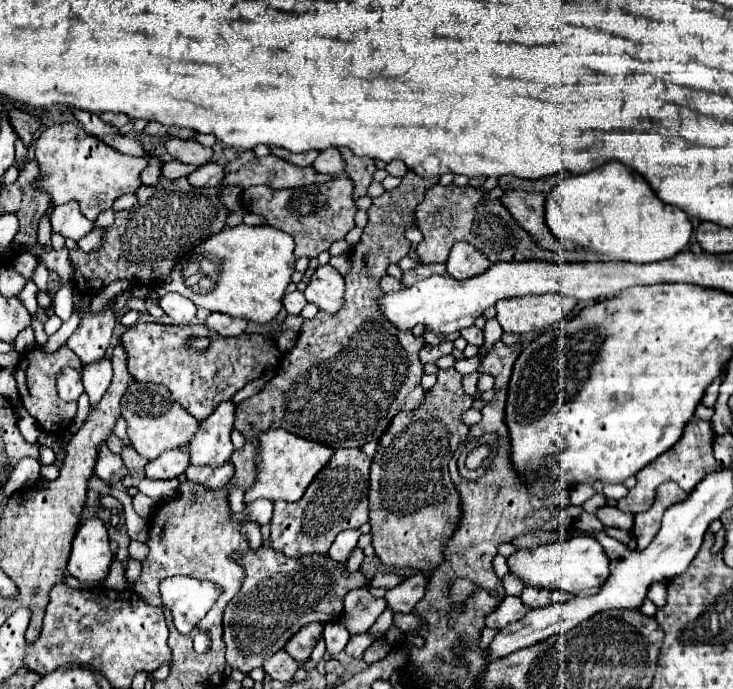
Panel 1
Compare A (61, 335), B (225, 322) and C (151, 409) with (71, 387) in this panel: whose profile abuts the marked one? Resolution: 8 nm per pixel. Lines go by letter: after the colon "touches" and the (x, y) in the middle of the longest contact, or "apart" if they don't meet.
A: apart
B: apart
C: apart

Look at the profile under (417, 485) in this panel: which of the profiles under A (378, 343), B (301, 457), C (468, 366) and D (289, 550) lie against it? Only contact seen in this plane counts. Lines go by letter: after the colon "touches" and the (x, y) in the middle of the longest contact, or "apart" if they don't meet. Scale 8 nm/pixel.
A: touches (401, 411)
B: apart
C: touches (456, 370)
D: touches (369, 489)

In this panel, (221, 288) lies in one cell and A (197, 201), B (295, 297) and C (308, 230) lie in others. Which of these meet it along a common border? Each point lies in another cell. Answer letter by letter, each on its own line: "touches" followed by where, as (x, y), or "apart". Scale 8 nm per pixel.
A: touches (187, 252)
B: touches (282, 300)
C: touches (286, 233)

